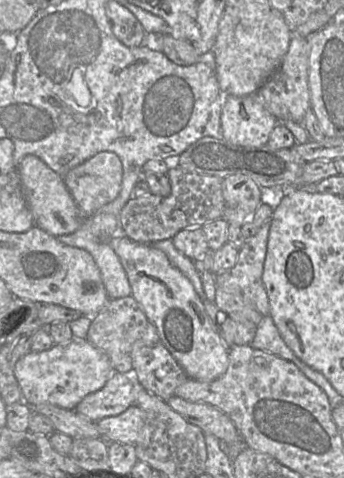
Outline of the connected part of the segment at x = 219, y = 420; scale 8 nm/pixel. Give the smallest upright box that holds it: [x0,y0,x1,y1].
[167,395,242,444]

